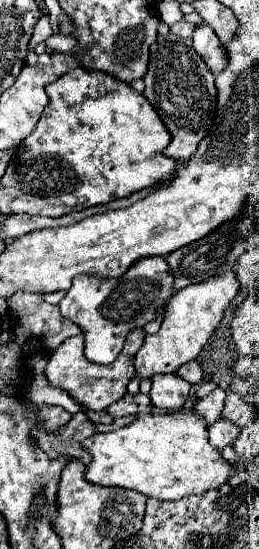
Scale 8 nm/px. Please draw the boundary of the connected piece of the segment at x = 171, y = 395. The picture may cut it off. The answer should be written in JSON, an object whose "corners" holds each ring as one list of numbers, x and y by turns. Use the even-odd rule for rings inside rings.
{"corners":[[156,374,152,378,150,400,162,410,180,410,188,398,190,384,178,374]]}

